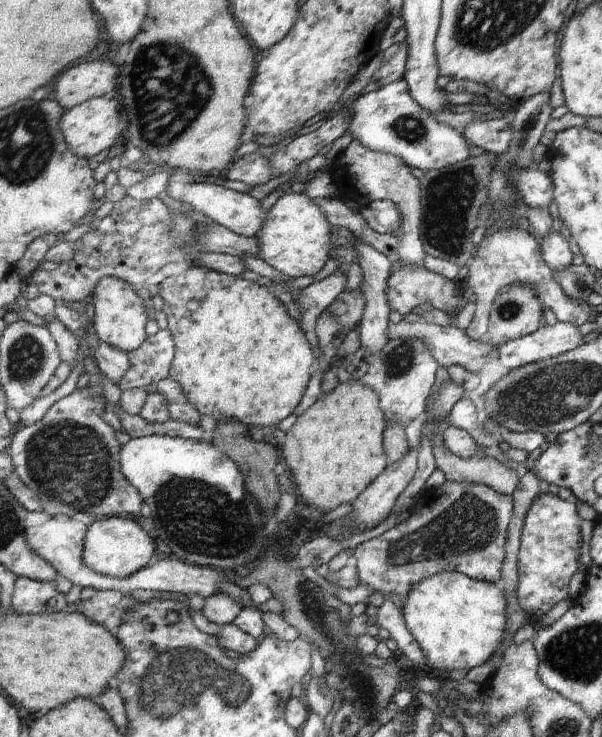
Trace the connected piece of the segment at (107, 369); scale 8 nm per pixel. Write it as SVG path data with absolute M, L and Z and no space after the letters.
M108 342L98 344L95 358L101 371L117 385L124 380L132 366L129 353Z

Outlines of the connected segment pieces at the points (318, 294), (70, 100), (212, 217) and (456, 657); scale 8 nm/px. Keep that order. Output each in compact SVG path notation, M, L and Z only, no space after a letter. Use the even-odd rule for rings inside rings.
M339 268L322 281L314 282L304 289L297 302L302 319L299 321L309 336L317 356L320 356L320 339L316 330L320 315L331 308L332 304L342 296L348 288L348 276Z
M83 60L62 73L55 83L57 99L70 110L116 90L120 70L110 62Z
M192 183L189 191L183 196L182 202L194 206L196 211L211 222L224 225L226 228L250 238L259 237L265 229L266 220L262 220L264 212L261 202L248 193L237 192L213 183Z
M446 571L426 578L410 594L403 608L408 628L422 644L435 671L474 670L492 660L502 640L510 614L507 592L493 582L482 582L458 571Z

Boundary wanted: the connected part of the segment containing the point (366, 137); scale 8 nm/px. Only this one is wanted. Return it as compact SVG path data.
M406 78L364 96L357 96L353 102L354 120L349 131L354 140L364 142L370 150L394 154L411 167L420 168L424 173L442 170L444 167L479 156L485 151L481 148L472 150L461 130L439 122L414 98Z

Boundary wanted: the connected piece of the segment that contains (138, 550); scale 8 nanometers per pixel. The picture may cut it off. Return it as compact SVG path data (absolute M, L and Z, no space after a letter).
M114 517L90 520L86 537L86 563L98 574L128 578L153 564L156 554L150 534L133 517Z

